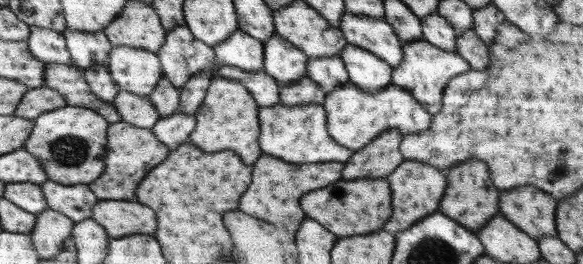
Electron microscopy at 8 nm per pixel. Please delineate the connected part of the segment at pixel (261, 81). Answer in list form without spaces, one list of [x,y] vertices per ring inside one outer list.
[[[221,65],[216,75],[241,82],[255,97],[262,107],[280,103],[280,87],[278,81],[267,75],[262,69],[247,71],[235,66]]]

